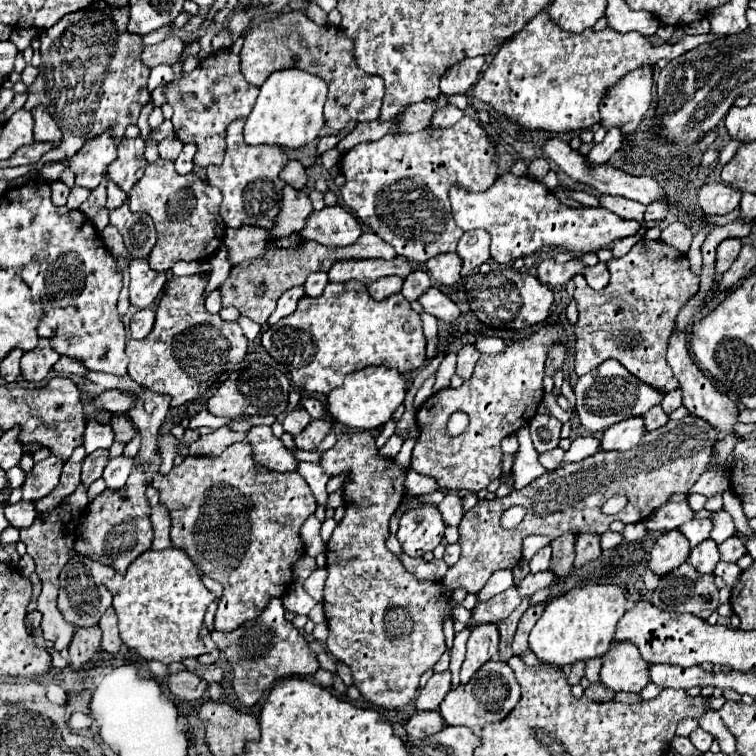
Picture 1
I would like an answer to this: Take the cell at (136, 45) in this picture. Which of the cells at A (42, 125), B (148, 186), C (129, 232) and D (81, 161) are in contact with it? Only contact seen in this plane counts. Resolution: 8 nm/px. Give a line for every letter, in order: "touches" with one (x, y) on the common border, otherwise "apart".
A: touches (53, 118)
B: apart
C: apart
D: touches (85, 142)

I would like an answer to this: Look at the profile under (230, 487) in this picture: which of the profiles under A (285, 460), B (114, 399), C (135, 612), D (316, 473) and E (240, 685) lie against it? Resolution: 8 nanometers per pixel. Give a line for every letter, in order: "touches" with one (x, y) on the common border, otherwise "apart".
A: touches (264, 466)
B: apart
C: touches (188, 557)
D: touches (308, 485)
E: touches (249, 620)

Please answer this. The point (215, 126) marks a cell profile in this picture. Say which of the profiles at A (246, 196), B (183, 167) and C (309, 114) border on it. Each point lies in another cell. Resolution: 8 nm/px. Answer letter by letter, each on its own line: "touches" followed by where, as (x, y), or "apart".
A: touches (225, 144)
B: touches (195, 151)
C: touches (254, 104)

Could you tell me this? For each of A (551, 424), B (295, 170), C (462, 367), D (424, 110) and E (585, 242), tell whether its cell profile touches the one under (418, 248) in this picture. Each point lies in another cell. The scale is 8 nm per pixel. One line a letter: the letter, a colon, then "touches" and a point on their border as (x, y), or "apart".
A: apart
B: apart
C: apart
D: touches (410, 132)
E: touches (468, 191)

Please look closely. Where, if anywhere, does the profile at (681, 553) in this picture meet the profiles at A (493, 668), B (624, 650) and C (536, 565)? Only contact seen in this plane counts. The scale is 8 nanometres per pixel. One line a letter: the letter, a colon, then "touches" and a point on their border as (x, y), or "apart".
A: apart
B: apart
C: apart

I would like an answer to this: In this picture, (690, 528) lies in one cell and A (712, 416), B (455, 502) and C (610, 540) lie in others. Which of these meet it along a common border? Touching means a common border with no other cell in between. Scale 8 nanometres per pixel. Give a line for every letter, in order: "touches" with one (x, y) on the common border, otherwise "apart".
A: apart
B: apart
C: apart

